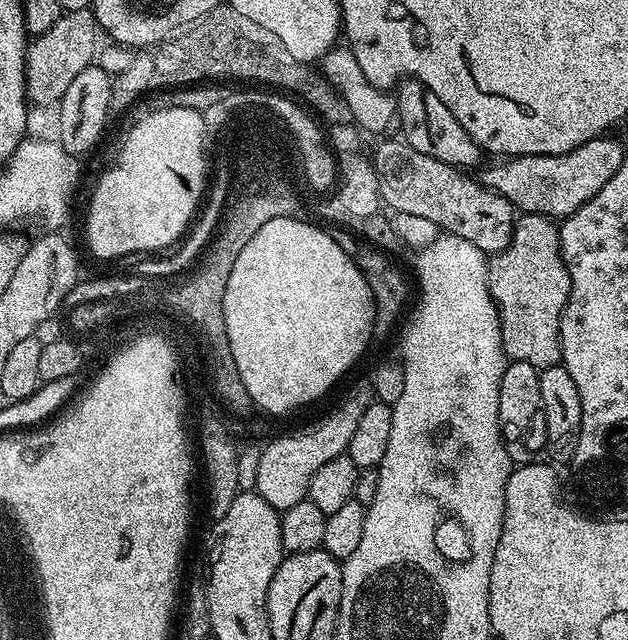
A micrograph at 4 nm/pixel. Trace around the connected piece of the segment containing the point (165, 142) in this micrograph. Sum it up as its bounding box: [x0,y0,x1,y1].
[87,107,209,257]

